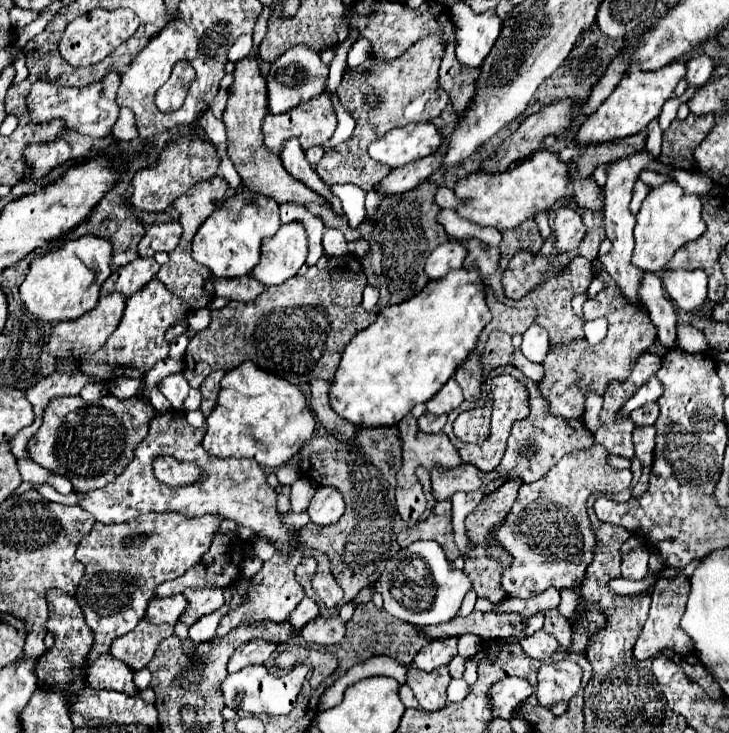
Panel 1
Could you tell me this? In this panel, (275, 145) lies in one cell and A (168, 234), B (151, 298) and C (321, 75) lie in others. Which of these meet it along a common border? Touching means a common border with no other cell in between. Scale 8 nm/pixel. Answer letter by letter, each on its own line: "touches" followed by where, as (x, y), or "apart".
A: apart
B: apart
C: touches (297, 105)

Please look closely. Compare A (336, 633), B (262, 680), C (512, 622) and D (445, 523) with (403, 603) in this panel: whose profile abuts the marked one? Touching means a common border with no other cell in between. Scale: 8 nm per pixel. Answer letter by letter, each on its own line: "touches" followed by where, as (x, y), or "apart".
A: apart
B: apart
C: touches (437, 624)
D: touches (433, 540)

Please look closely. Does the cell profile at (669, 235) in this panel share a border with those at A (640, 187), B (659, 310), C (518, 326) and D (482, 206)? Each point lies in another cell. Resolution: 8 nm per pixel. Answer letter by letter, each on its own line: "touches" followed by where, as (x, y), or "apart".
A: touches (641, 203)
B: touches (651, 271)
C: apart
D: apart

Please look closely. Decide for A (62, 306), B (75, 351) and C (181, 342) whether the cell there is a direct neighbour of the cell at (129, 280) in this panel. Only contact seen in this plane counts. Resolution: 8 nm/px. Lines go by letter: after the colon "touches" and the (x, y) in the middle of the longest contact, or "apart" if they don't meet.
A: touches (106, 280)
B: touches (114, 292)
C: apart

